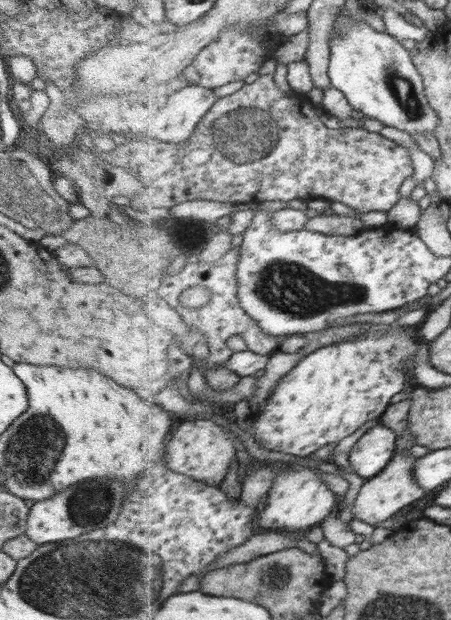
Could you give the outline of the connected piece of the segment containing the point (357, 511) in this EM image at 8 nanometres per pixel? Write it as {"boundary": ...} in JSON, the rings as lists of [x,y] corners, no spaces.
{"boundary":[[[408,424],[405,431],[399,436],[399,442],[391,464],[382,473],[378,473],[375,477],[367,479],[359,490],[352,509],[356,519],[371,525],[378,524],[378,522],[394,518],[400,510],[408,508],[410,504],[414,504],[414,502],[418,502],[420,498],[426,496],[427,491],[416,482],[415,462],[417,458],[410,455],[410,448],[414,444],[417,444],[416,435],[410,430]]]}

